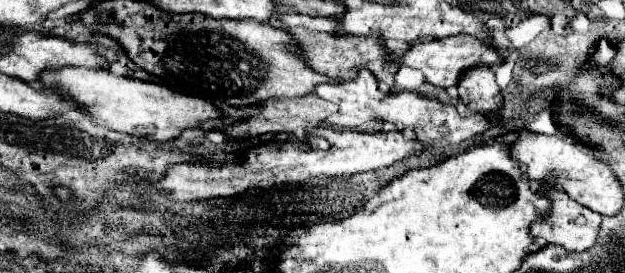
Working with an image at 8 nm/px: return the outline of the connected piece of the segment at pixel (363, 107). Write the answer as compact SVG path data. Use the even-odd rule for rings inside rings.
M359 70L355 78L351 80L339 80L335 84L319 84L315 86L315 94L323 100L329 100L339 106L339 112L333 114L327 124L337 124L337 126L359 126L371 118L381 118L387 122L393 122L397 130L403 128L413 128L417 132L419 142L429 144L429 146L451 146L459 144L467 138L473 138L475 134L485 132L491 124L483 120L481 114L475 114L471 118L461 118L453 106L441 104L437 100L423 98L413 92L401 92L401 94L387 94L379 90L377 78L369 70Z

